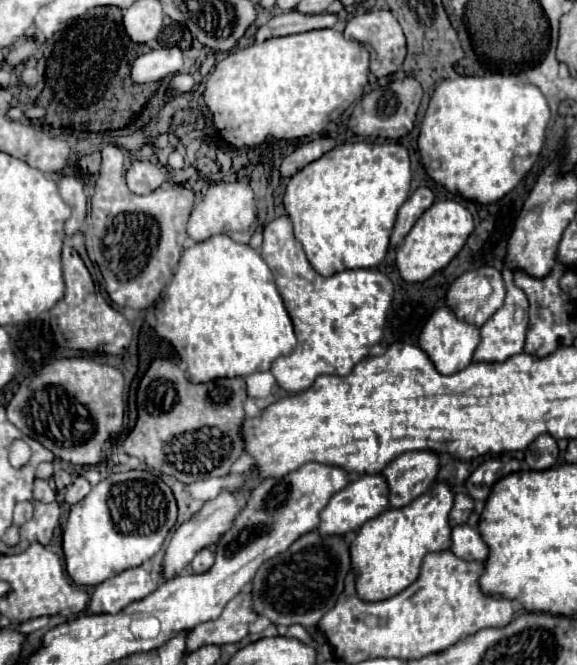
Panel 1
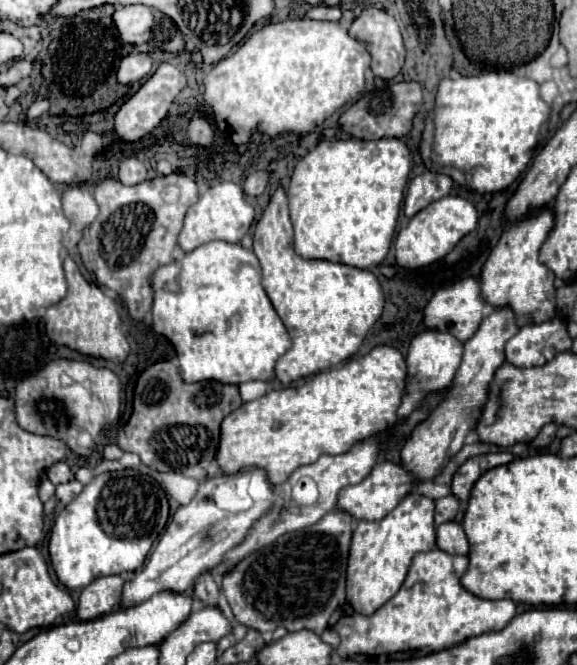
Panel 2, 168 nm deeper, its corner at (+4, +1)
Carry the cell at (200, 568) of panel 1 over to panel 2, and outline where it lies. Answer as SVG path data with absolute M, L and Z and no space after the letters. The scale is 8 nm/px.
M205 572L201 574L195 584L193 584L193 596L203 602L205 606L211 606L211 604L217 604L217 596L219 596L219 586L217 586L217 580L211 572Z

